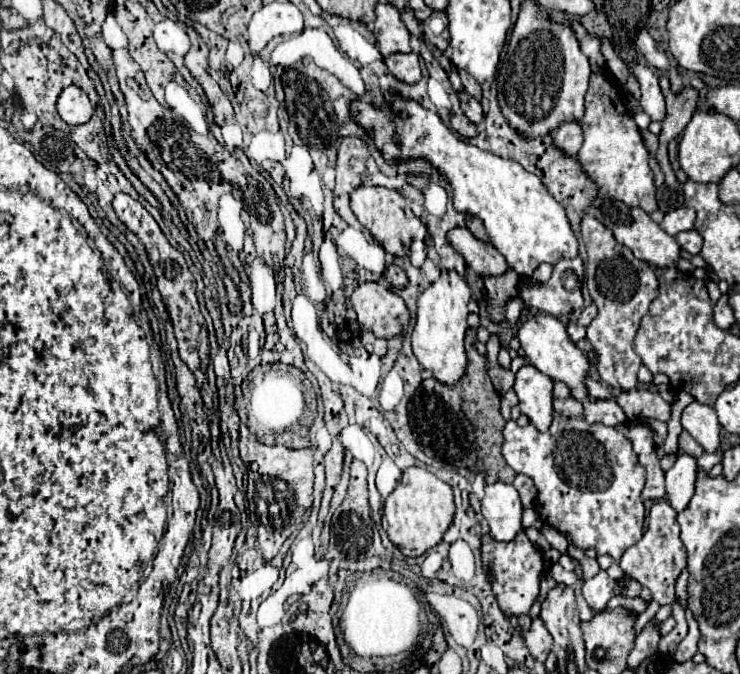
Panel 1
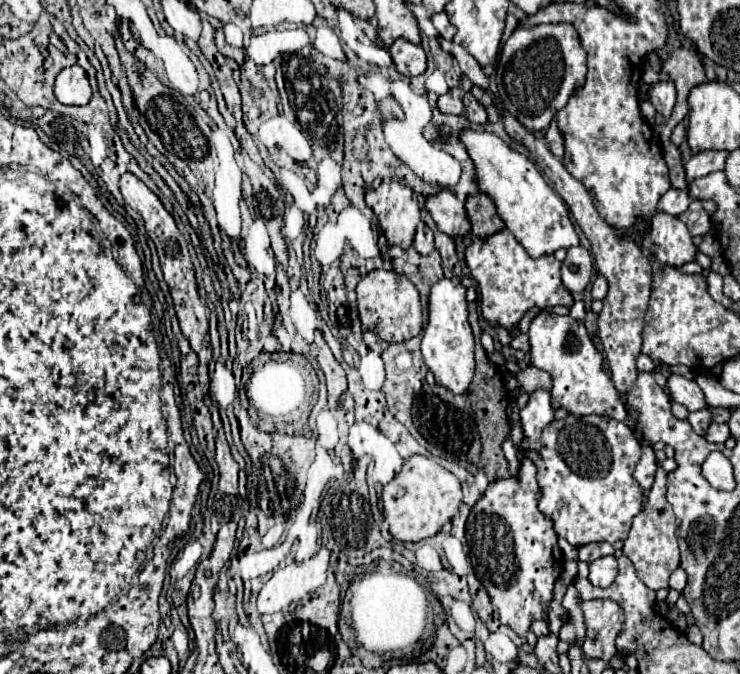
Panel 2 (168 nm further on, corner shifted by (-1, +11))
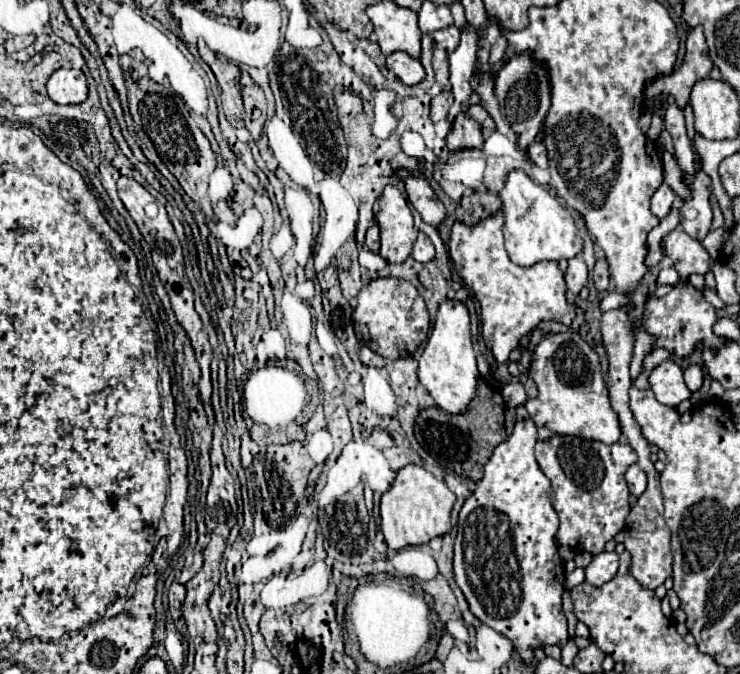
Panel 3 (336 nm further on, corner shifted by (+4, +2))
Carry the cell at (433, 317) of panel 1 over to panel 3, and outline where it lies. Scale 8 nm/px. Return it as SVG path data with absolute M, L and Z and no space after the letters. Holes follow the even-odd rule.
M446 299L440 303L432 333L430 333L426 349L420 357L418 379L432 395L434 403L448 413L462 413L468 407L468 403L472 401L472 397L476 395L476 381L478 381L476 355L472 351L468 309L462 301Z

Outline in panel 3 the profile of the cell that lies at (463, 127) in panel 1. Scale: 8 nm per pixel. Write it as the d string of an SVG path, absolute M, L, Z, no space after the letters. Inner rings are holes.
M442 91L442 93L440 93L438 97L434 97L432 103L430 103L430 119L432 119L434 123L446 119L446 117L448 117L448 109L450 109L450 93Z

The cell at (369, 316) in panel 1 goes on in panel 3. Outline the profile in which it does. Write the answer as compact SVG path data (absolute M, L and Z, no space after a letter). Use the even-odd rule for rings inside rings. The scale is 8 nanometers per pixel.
M394 277L374 279L366 287L362 287L358 293L358 305L353 311L352 319L358 341L386 359L414 355L422 341L428 337L430 327L426 303L416 291L416 287L408 281Z

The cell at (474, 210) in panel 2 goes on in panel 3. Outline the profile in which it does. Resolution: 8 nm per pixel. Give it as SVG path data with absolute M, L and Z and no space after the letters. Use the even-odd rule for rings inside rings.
M470 193L456 205L456 219L466 225L478 225L486 217L492 217L502 207L502 201L494 193Z

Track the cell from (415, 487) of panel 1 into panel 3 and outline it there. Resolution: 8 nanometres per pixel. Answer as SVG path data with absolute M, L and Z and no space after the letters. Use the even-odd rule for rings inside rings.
M406 465L396 473L392 487L382 495L380 529L384 533L386 545L394 551L400 551L410 545L424 545L430 539L444 535L452 529L450 513L454 507L456 495L446 487L444 481L436 479L430 471L418 465Z

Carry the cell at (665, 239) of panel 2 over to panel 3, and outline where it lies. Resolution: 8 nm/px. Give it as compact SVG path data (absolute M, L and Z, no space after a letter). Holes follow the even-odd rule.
M682 229L670 231L664 241L662 249L672 259L674 269L682 279L686 279L692 273L704 275L710 269L710 255L708 251L700 245L700 241L688 237Z

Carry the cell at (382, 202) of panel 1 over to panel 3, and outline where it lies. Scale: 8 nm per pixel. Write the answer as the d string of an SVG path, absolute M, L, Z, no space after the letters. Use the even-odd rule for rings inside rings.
M388 185L376 205L380 225L380 255L390 263L402 263L412 251L414 223L404 195Z

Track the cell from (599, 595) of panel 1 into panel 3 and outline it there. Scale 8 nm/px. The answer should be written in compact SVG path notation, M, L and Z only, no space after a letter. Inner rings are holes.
M598 553L594 555L592 563L586 567L586 583L590 585L604 585L614 577L618 571L618 553Z

